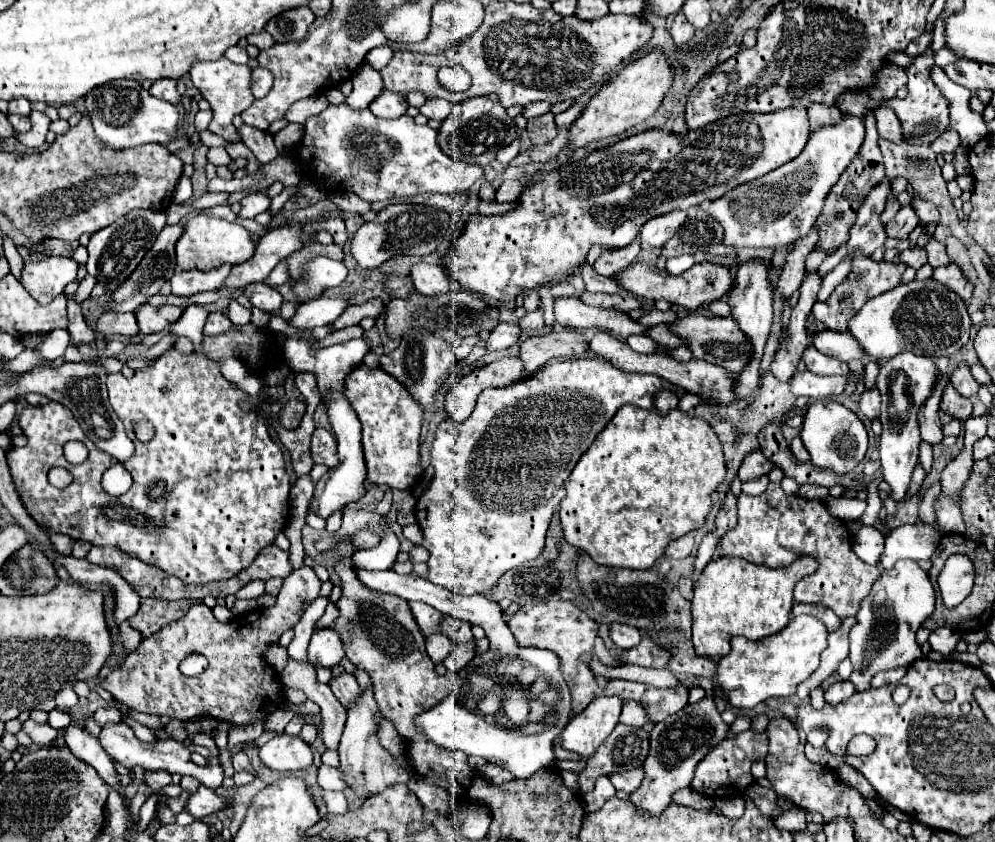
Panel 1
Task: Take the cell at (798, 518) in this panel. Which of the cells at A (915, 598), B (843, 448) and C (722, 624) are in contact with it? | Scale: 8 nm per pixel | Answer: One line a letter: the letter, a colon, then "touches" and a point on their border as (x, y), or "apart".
A: touches (869, 593)
B: apart
C: touches (805, 575)

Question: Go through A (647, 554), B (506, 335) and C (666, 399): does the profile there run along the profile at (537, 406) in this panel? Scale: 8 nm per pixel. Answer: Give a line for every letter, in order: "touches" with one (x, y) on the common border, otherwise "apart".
A: touches (592, 443)
B: apart
C: touches (654, 396)

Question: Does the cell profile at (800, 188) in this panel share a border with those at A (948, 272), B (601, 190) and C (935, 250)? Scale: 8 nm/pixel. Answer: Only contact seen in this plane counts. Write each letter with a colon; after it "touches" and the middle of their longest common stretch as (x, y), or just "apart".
A: apart
B: touches (764, 174)
C: apart

